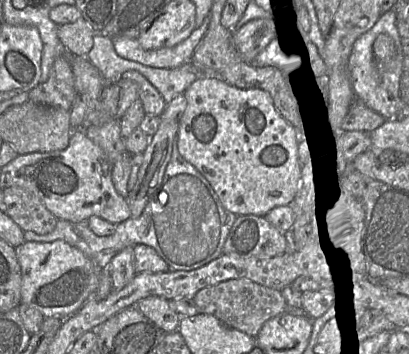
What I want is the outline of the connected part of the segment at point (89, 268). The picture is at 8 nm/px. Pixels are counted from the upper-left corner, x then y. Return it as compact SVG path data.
M65 241L24 242L16 248L16 255L21 268L21 303L39 310L44 317L69 317L97 289L102 270L97 267L91 256L86 256L79 249L69 245Z

